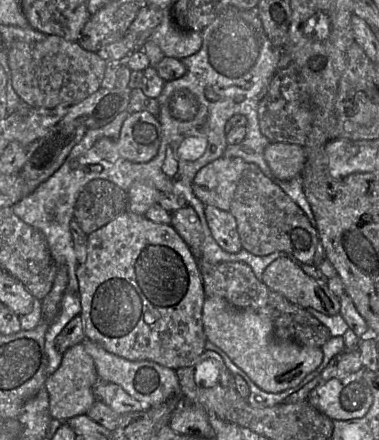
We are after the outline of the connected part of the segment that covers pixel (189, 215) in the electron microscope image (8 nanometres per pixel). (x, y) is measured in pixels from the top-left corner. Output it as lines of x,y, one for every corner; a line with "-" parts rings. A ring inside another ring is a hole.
185,205
170,213
171,225
188,245
193,255
198,258
201,255
202,227
195,210

